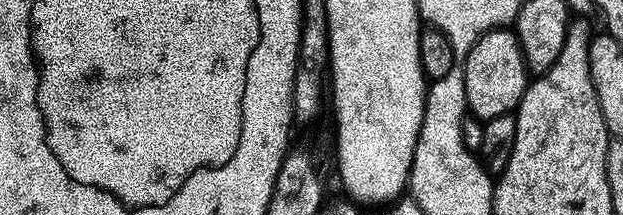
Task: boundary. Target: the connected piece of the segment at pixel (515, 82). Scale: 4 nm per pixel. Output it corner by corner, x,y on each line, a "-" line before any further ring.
510,29
486,32
475,47
467,50
465,69
469,114
479,120
467,117
463,121
463,139
469,151
478,153
484,145
486,125
483,121
515,114
526,96
532,76
526,68
526,58
517,34

